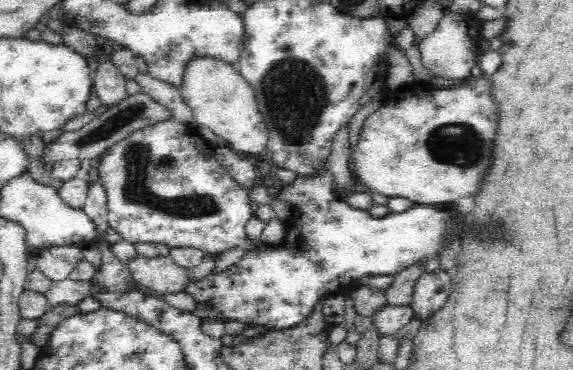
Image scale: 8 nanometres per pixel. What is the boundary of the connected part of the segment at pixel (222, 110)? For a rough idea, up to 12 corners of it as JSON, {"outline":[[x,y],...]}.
{"outline":[[204,55],[182,71],[199,125],[239,154],[262,155],[268,131],[236,65]]}

